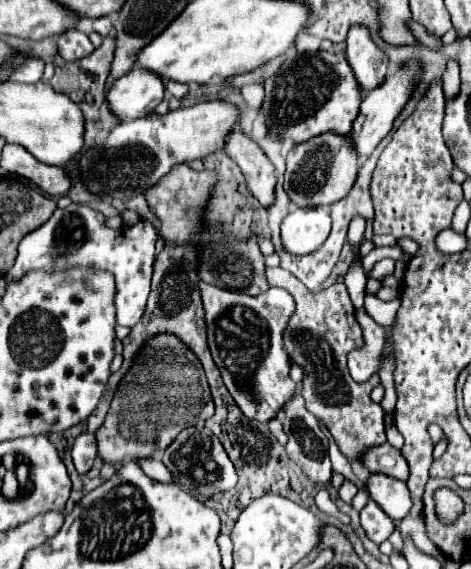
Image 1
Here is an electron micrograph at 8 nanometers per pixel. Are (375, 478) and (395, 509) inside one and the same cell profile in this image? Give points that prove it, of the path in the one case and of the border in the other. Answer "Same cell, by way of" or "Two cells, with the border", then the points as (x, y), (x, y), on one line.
Same cell, by way of (382, 495)

